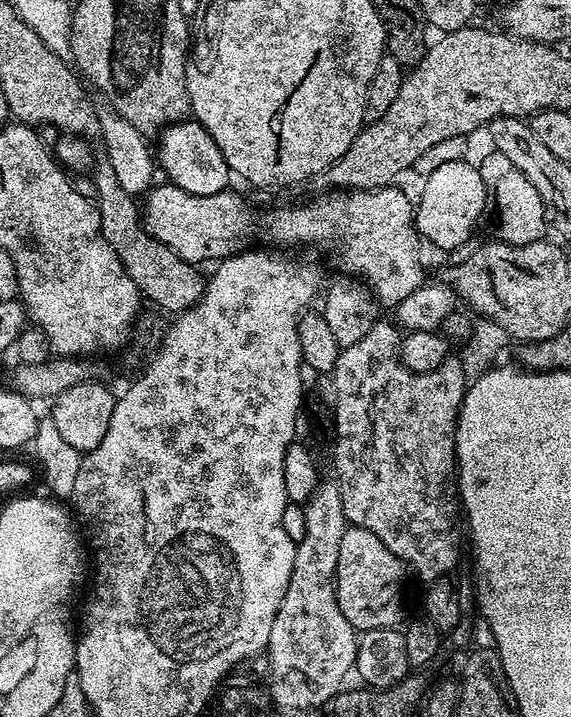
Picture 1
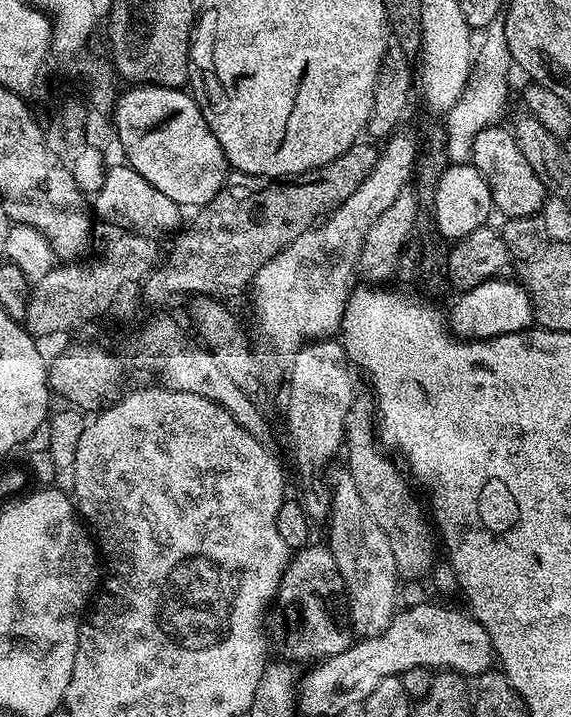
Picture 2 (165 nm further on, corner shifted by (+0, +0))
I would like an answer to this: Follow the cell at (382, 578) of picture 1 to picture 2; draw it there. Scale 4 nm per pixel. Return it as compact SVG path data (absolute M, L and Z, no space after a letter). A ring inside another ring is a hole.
M327 547L301 548L289 559L276 591L276 599L272 601L266 616L266 636L271 647L272 644L276 647L276 652L280 655L277 657L288 662L297 662L296 660L319 662L328 656L342 654L342 650L346 650L354 643L354 633L346 615L344 583L338 574L338 566L334 562L332 553Z

